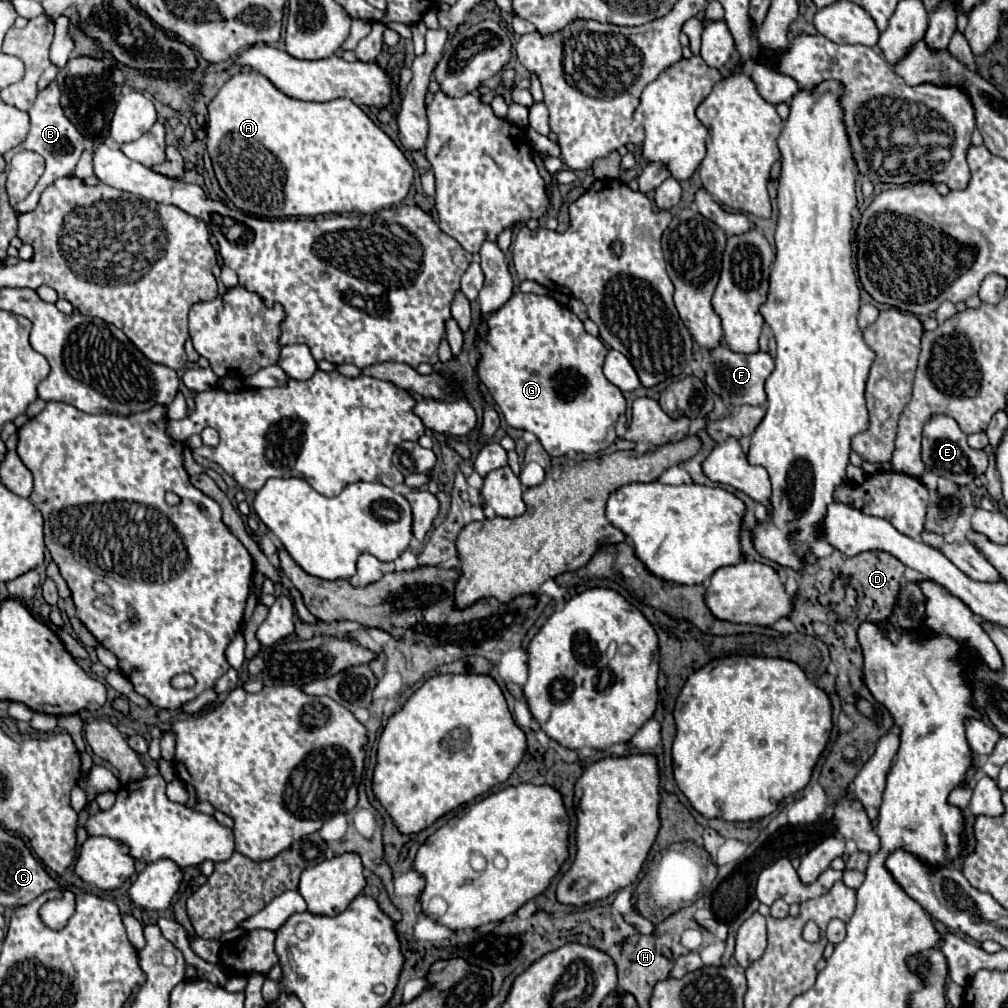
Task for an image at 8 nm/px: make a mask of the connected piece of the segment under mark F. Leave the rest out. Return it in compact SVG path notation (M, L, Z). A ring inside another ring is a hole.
M720 341L718 349L710 349L708 357L710 357L710 367L706 371L704 383L724 403L730 403L730 405L760 405L760 407L766 405L764 383L774 369L774 359L770 357L770 353L764 353L764 351L756 351L756 353L750 353L750 355L734 353L732 349L728 349L728 345L724 341Z

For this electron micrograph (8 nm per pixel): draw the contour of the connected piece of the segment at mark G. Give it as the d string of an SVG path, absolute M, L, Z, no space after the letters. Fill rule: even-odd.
M514 293L500 309L482 319L488 329L476 337L476 349L480 353L476 373L502 409L510 427L532 431L552 457L566 455L568 451L598 453L614 443L614 427L620 413L626 411L626 399L602 373L608 349L598 337L584 331L582 321L568 307L558 305L556 299L548 295ZM568 381L574 381L570 389L566 387Z

